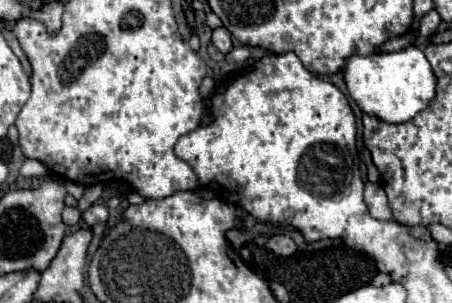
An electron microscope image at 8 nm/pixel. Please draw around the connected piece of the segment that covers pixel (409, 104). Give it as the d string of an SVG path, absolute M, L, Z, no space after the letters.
M408 46L400 52L350 56L344 68L344 80L350 96L368 116L376 116L382 122L402 124L422 112L436 96L436 74L426 60L424 52L416 46Z

